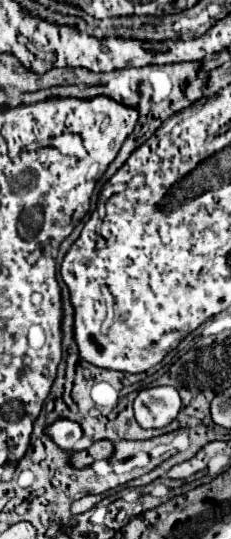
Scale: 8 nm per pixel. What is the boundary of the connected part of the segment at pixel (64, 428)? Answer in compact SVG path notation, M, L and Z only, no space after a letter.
M66 419L56 421L56 423L50 425L46 431L48 431L48 435L54 439L54 443L60 445L62 449L74 449L76 441L82 439L82 429L80 429L80 425L74 423L74 421L66 421Z

